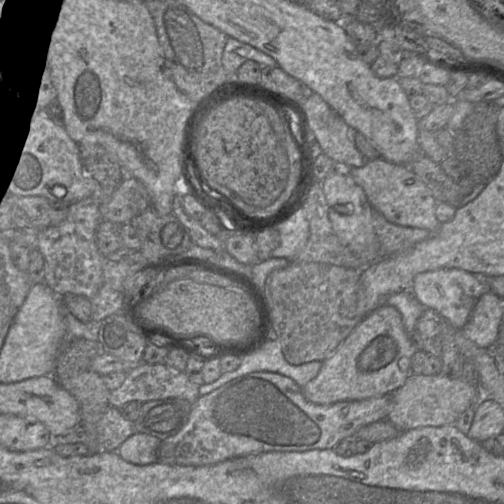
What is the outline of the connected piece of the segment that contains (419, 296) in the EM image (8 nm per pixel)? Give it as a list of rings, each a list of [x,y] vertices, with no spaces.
[[[457,268],[421,272],[411,285],[411,294],[426,310],[437,313],[456,329],[465,326],[478,298],[486,291],[484,278]]]

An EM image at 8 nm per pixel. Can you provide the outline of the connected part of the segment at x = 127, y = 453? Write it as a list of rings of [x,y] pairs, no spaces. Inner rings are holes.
[[[144,433],[128,437],[117,449],[118,455],[135,465],[148,465],[158,461],[161,440]]]

